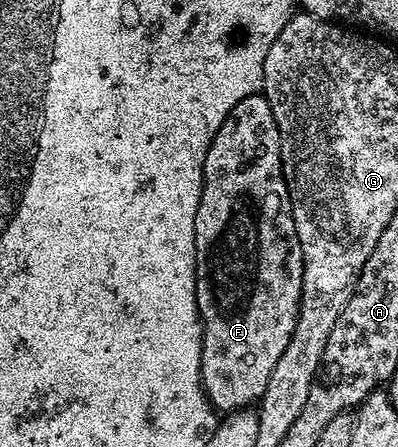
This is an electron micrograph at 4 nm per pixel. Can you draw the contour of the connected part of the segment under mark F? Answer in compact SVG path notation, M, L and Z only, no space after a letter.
M263 93L246 96L246 100L238 100L238 104L234 104L234 108L230 108L230 116L226 116L226 120L222 120L222 128L218 128L218 132L206 152L204 187L202 188L202 200L198 204L198 212L194 220L194 240L196 241L196 303L200 309L200 325L204 327L202 368L200 369L204 394L212 403L212 409L217 412L247 410L253 404L259 403L260 398L266 392L266 384L270 384L270 374L274 372L278 360L282 360L282 352L286 352L286 344L290 344L290 336L294 336L294 328L300 311L302 272L304 271L302 244L298 240L298 228L294 228L288 185L280 163L278 124L274 124L274 112L270 112L270 104L265 100Z

